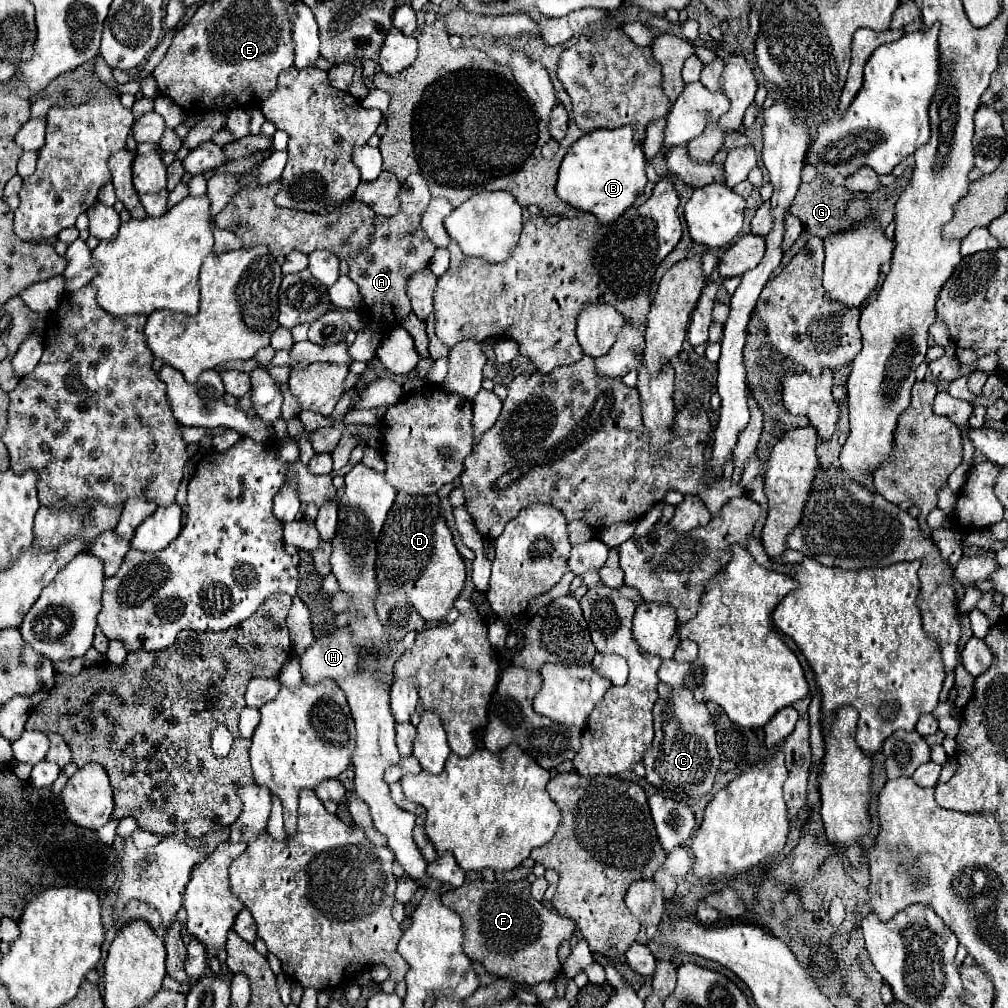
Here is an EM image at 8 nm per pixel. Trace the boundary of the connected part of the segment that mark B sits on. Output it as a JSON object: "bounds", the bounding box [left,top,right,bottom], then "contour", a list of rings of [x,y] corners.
{"bounds":[555,126,647,224],"contour":[[[631,126],[595,130],[581,136],[565,154],[555,192],[559,194],[559,200],[569,206],[593,214],[599,224],[611,224],[635,202],[639,194],[643,194],[647,184],[645,162],[643,146],[633,142]]]}

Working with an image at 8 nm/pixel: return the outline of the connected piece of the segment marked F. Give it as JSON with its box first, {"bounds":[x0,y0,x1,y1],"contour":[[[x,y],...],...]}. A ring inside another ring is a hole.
{"bounds":[443,880,575,986],"contour":[[[529,880],[519,882],[469,882],[461,888],[443,892],[443,904],[455,910],[463,920],[463,950],[469,960],[479,962],[489,974],[497,978],[511,978],[517,984],[535,986],[543,980],[555,980],[561,974],[561,962],[557,958],[557,948],[561,942],[571,940],[575,924],[557,914],[555,910],[545,908],[531,896]],[[465,896],[479,908],[479,916],[473,916],[467,922],[473,922],[475,934],[465,930]]]}

